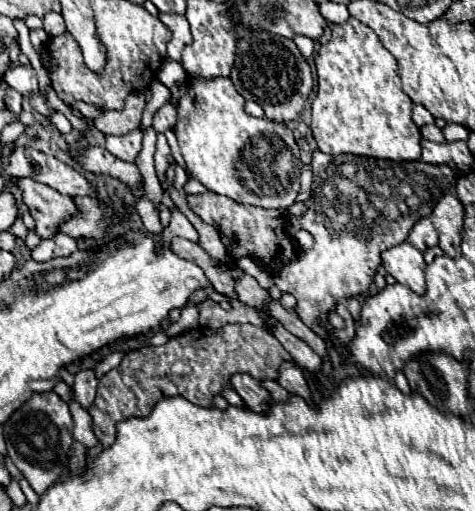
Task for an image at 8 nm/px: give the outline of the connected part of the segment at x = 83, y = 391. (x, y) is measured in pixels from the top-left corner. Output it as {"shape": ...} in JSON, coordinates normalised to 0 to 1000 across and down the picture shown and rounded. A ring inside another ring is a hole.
{"shape":[[[202,720],[189,724],[164,724],[160,744],[156,744],[156,763],[160,763],[160,783],[185,798],[198,787],[202,763],[206,763],[211,740],[202,736]]]}

